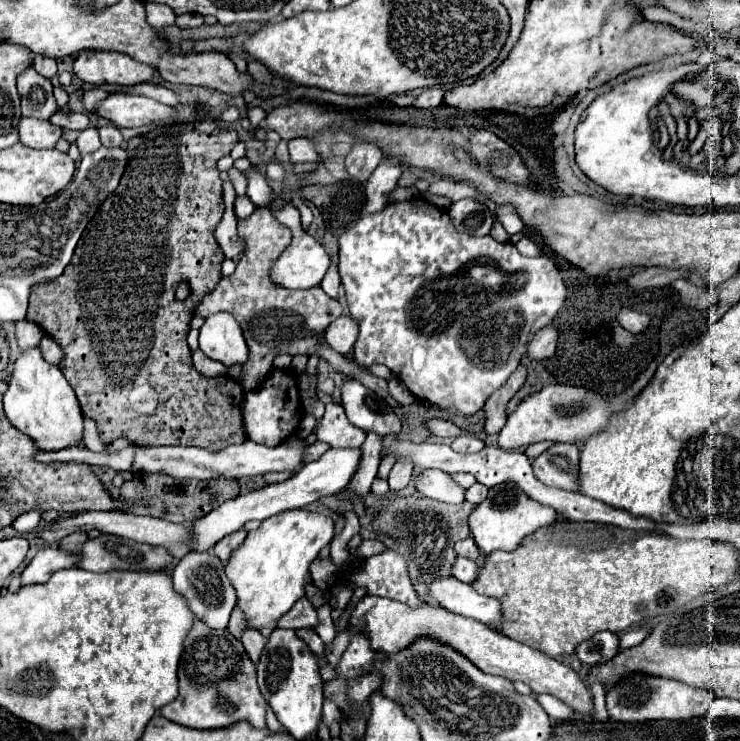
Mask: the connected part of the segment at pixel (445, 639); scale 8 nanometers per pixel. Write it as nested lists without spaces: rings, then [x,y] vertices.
[[[365,595],[351,609],[349,627],[363,631],[369,637],[371,649],[385,651],[385,653],[397,653],[399,649],[409,647],[411,643],[415,643],[415,639],[421,639],[421,637],[439,639],[439,643],[447,643],[447,645],[455,647],[463,657],[471,659],[483,673],[499,675],[509,681],[523,681],[535,693],[549,693],[549,695],[565,701],[575,713],[585,713],[585,715],[593,713],[591,691],[571,667],[563,665],[561,661],[557,661],[553,657],[543,655],[541,651],[531,649],[525,643],[513,641],[513,639],[489,629],[487,625],[483,625],[479,621],[445,611],[443,607],[435,607],[429,603],[425,603],[421,607],[407,607],[405,603],[399,603],[395,599]]]

